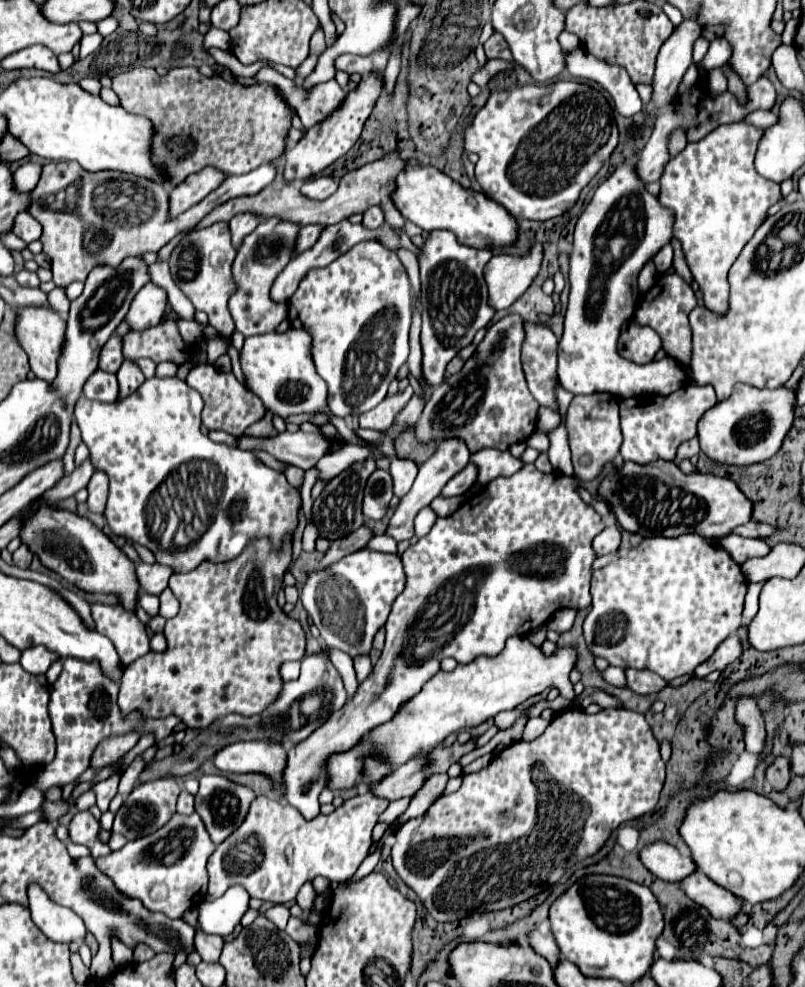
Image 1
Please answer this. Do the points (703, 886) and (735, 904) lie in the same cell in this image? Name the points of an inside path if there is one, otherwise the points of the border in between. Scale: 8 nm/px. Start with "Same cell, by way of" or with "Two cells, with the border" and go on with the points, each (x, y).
Same cell, by way of (717, 900)

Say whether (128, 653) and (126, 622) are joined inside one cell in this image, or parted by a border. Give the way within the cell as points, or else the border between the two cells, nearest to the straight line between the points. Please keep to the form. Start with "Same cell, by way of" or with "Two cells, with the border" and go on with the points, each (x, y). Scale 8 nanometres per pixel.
Same cell, by way of (133, 638)

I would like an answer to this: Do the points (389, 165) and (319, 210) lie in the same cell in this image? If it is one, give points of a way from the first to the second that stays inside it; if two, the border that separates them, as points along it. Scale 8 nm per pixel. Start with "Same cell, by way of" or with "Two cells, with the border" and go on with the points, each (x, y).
Same cell, by way of (356, 192)

